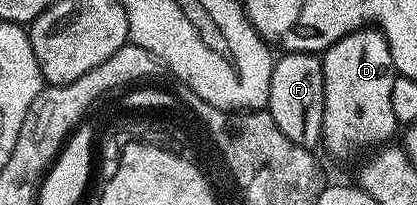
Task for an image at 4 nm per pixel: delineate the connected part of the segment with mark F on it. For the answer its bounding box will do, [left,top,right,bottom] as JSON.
[268,52,323,149]

